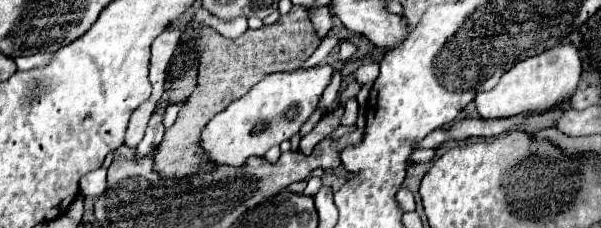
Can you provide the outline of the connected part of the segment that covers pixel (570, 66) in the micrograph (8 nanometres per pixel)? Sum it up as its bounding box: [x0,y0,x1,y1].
[474,46,582,118]

